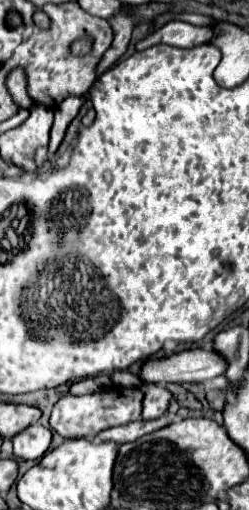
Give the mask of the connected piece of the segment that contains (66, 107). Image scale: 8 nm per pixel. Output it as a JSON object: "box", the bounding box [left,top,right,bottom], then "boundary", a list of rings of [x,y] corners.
{"box":[49,97,83,155],"boundary":[[[67,97],[55,107],[55,119],[51,125],[51,139],[49,139],[49,155],[53,155],[57,151],[59,143],[65,137],[67,125],[79,113],[81,105],[83,105],[83,97]]]}

